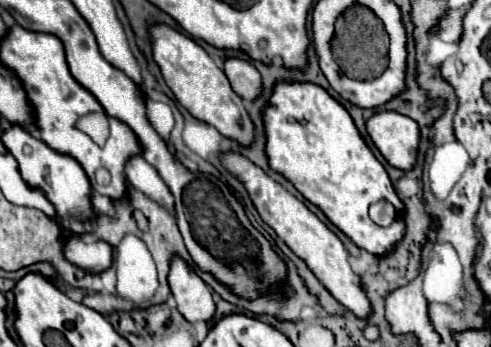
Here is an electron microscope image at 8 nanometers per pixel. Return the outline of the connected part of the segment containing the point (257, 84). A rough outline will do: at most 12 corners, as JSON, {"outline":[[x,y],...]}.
{"outline":[[227,57],[223,71],[247,101],[261,91],[259,71],[245,59]]}

